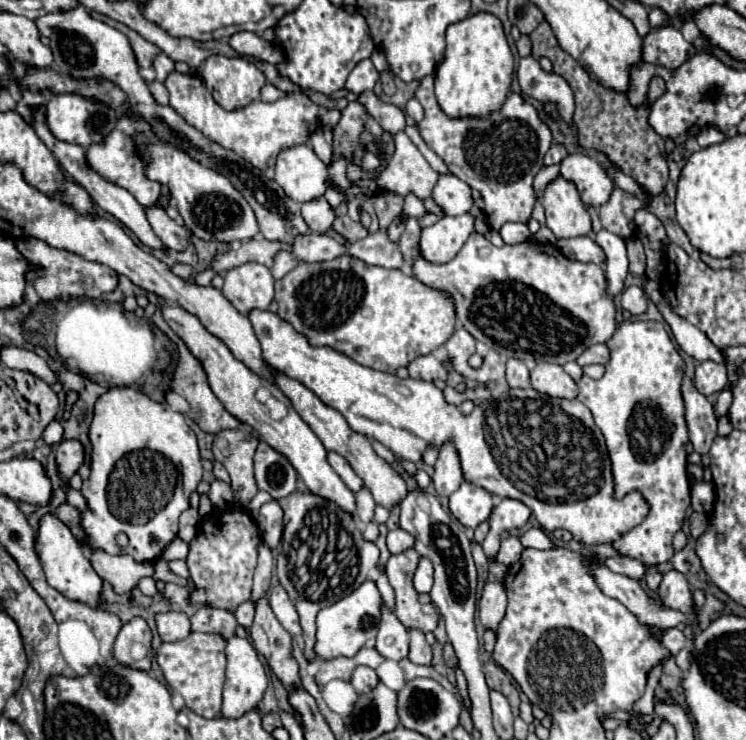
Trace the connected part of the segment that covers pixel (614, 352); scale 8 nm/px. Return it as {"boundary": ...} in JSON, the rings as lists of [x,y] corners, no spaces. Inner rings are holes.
{"boundary":[[[623,321],[605,345],[611,353],[605,375],[601,379],[583,375],[577,381],[577,399],[591,409],[597,427],[605,435],[613,463],[617,497],[637,489],[651,507],[645,521],[617,539],[613,547],[621,555],[633,557],[641,563],[659,565],[673,557],[673,535],[683,527],[685,511],[691,505],[685,453],[689,435],[681,397],[685,361],[677,353],[671,337],[659,321]],[[653,411],[661,413],[661,417],[653,415]],[[661,421],[665,421],[669,429],[663,445]]]}

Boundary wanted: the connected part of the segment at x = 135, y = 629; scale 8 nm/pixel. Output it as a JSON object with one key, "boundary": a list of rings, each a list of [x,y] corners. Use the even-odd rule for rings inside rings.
{"boundary":[[[141,617],[131,619],[125,623],[115,639],[113,647],[113,657],[131,669],[139,671],[149,671],[151,669],[151,629]]]}

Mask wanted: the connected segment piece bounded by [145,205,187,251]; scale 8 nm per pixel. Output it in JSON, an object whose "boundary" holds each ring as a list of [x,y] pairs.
{"boundary":[[[151,205],[145,209],[147,221],[151,225],[151,229],[155,231],[155,235],[171,249],[183,251],[187,245],[187,229],[177,225],[161,205]]]}

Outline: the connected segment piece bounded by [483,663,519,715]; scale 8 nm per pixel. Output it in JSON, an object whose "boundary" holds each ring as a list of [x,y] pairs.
{"boundary":[[[483,663],[483,673],[489,689],[503,693],[511,703],[513,715],[519,715],[519,691],[513,677],[505,669],[501,669],[497,663]]]}

